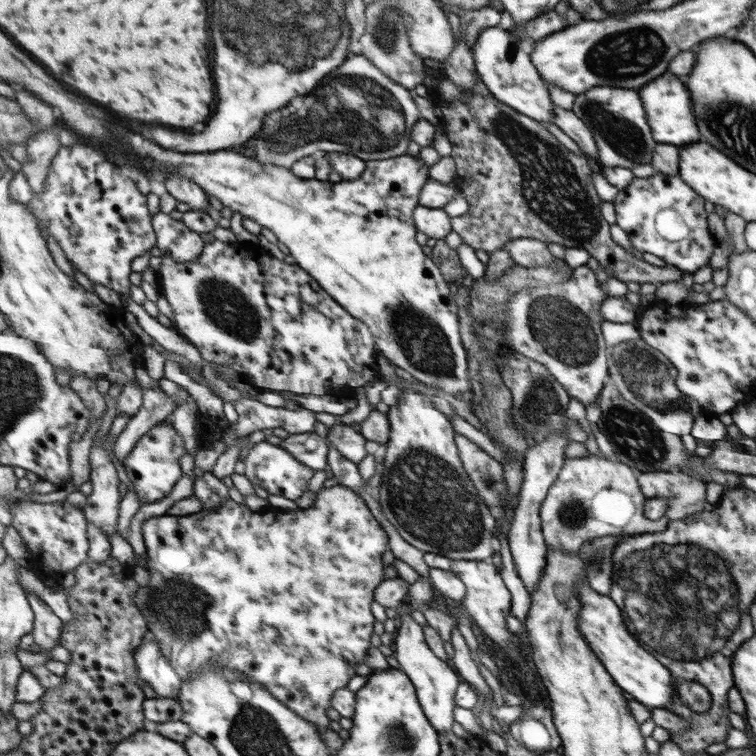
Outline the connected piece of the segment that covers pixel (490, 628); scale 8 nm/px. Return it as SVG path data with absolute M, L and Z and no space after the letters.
M457 560L451 561L451 569L454 574L459 575L467 585L467 594L462 602L474 622L497 644L508 658L510 650L518 648L518 640L514 633L506 630L504 618L510 614L510 590L506 588L501 571L491 561L481 560Z

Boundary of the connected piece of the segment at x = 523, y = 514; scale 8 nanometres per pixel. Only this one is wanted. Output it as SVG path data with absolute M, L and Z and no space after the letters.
M552 432L552 434L548 434L548 438L541 445L534 444L525 451L524 481L522 481L519 501L507 537L516 572L531 595L537 589L547 563L547 544L542 536L539 510L548 495L550 486L556 481L560 469L565 463L564 444L567 441L568 436L564 438L564 436Z

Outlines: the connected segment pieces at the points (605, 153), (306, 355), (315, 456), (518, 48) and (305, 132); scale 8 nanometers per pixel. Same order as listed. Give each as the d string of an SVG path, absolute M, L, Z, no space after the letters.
M595 86L582 94L576 94L572 107L574 111L593 132L594 140L599 148L598 167L619 166L634 168L639 164L651 161L657 142L650 134L647 113L638 90L622 90L622 88L608 88Z
M217 239L204 244L204 254L198 257L198 261L180 263L170 253L162 258L158 274L162 294L174 310L176 328L202 352L205 361L238 370L248 382L261 390L286 390L299 395L322 396L338 384L358 388L368 385L368 380L374 380L376 348L371 328L340 306L302 267L278 260L272 264L274 260L268 253L252 243L224 243Z
M314 431L302 434L288 434L279 446L289 451L296 459L312 470L326 470L329 451L327 439L320 437Z
M497 26L484 29L472 48L475 68L481 81L500 102L515 107L520 114L528 115L543 124L553 122L554 99L548 90L527 48L510 30Z
M351 55L338 69L324 78L312 94L303 97L304 102L296 114L281 120L278 128L268 128L266 124L264 134L253 138L250 146L252 152L245 153L258 162L287 169L290 169L296 161L306 156L310 157L316 150L351 154L365 161L402 156L409 148L411 130L422 120L420 111L412 99L413 94L412 90L409 91L407 87L400 86L394 79L388 78L366 55Z

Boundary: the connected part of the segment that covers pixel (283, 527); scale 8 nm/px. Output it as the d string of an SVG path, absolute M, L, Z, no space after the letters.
M339 484L332 488L320 489L310 508L291 511L270 507L262 512L254 512L248 505L238 504L228 498L211 511L202 511L190 516L170 516L160 511L154 518L145 522L144 534L148 545L145 567L149 570L152 580L147 586L140 586L134 600L146 620L150 622L151 635L162 642L163 653L174 662L180 677L184 681L196 679L201 670L207 670L207 666L223 666L230 670L243 671L244 675L251 676L256 683L260 683L260 687L271 692L280 703L287 704L296 715L316 724L319 733L323 735L324 743L328 744L328 753L338 753L345 740L330 728L330 718L326 716L326 710L330 708L330 698L334 698L340 689L348 687L351 679L357 676L356 666L360 666L364 663L364 658L372 654L372 634L376 634L376 610L372 610L372 602L376 602L376 589L383 584L384 578L388 578L388 562L384 562L384 554L392 550L388 532L376 520L368 502L350 487Z

